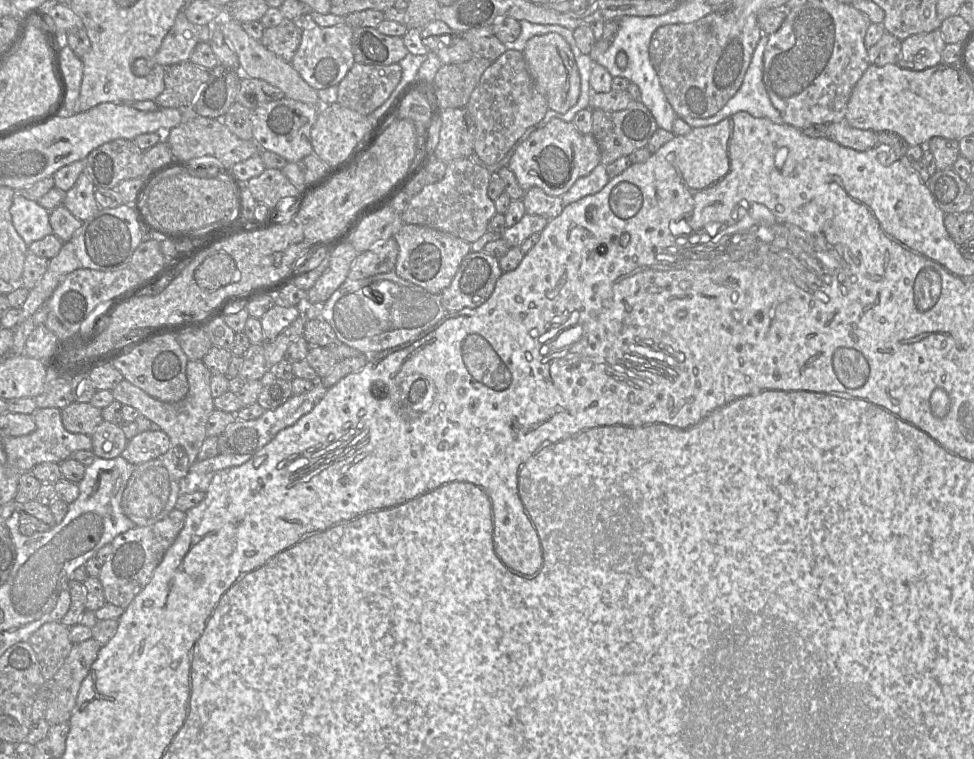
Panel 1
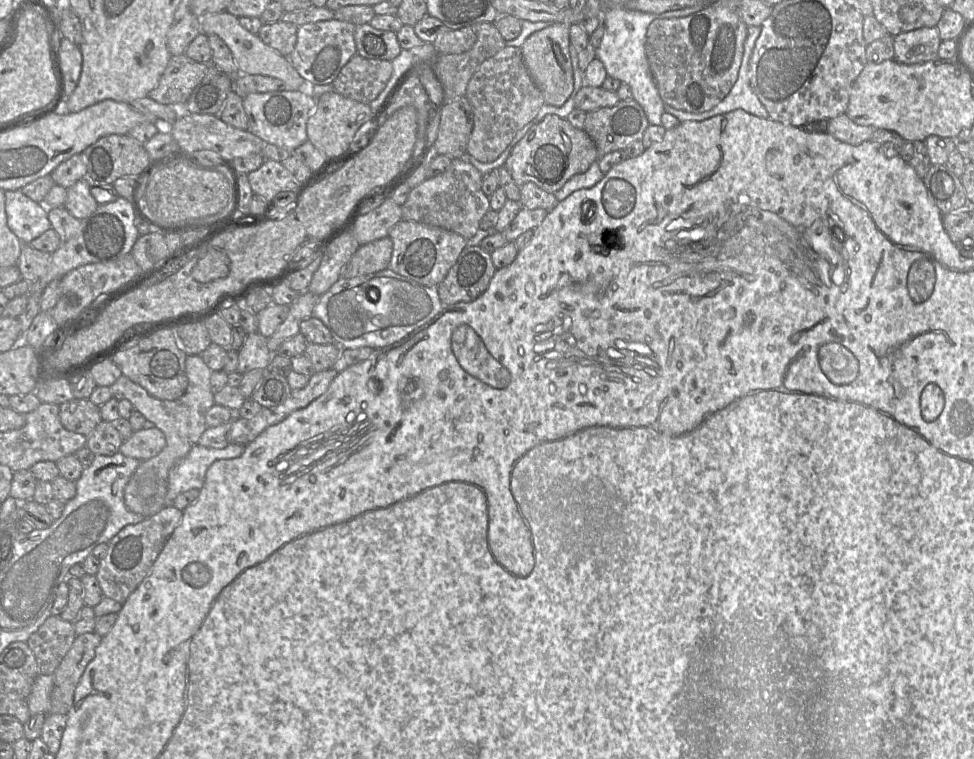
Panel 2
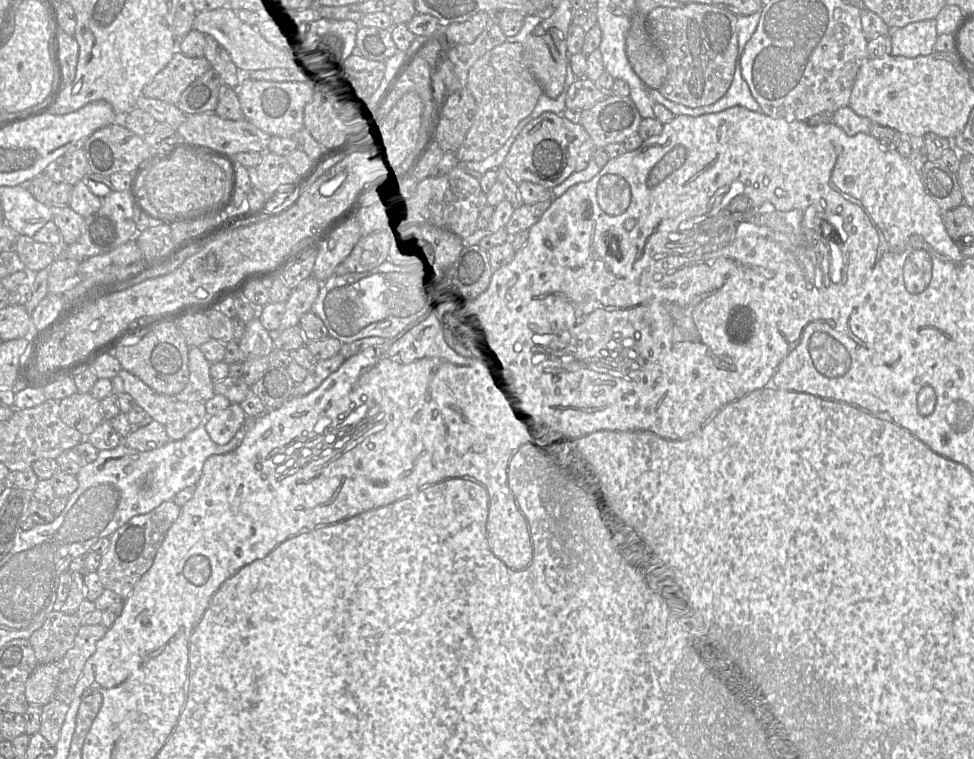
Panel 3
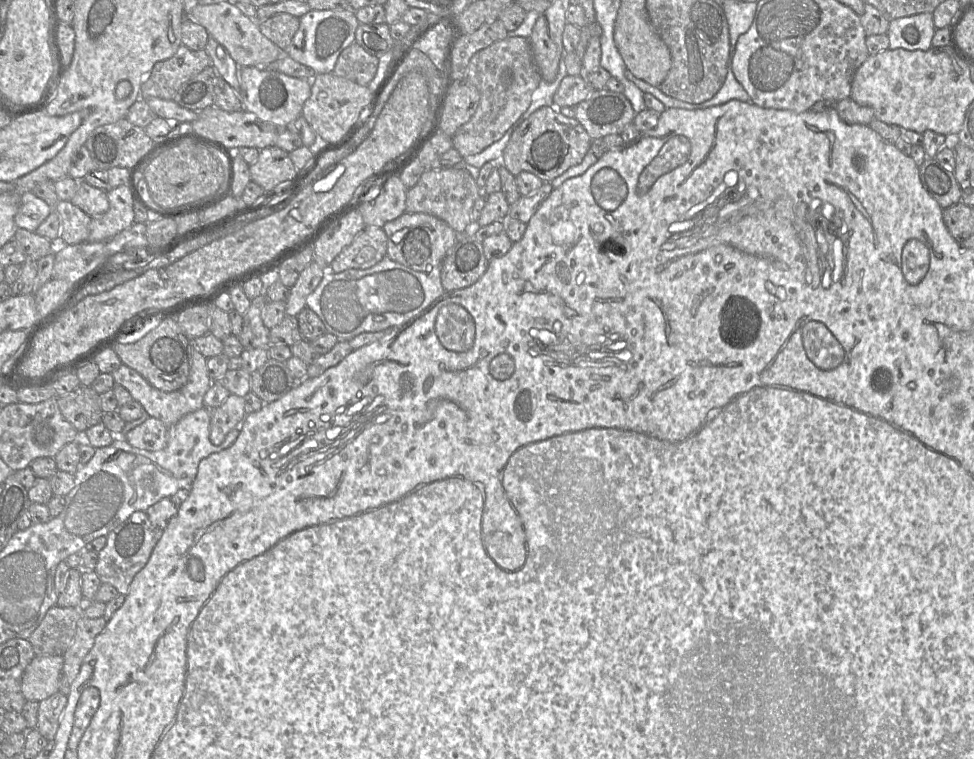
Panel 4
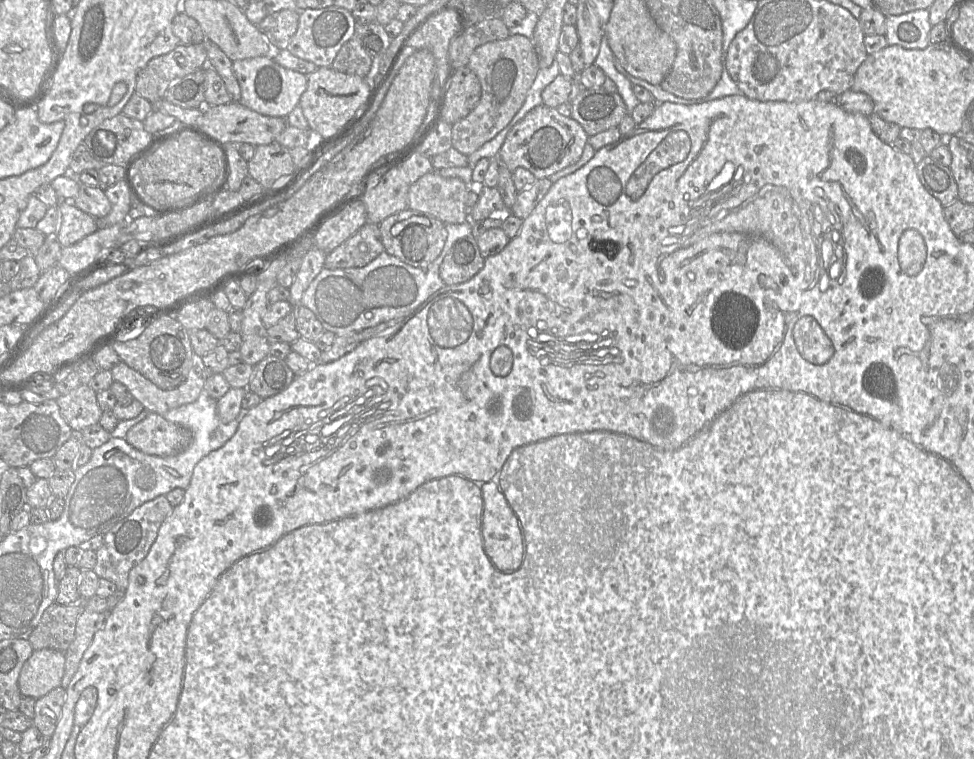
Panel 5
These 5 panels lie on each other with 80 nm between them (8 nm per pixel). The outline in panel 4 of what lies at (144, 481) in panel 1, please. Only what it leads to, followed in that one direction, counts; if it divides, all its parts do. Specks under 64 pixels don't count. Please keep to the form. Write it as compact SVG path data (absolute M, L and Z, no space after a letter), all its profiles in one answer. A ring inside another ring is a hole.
M193 346L189 377L186 384L179 390L173 392L158 390L138 372L124 364L121 364L118 369L113 371L112 376L115 384L126 388L132 398L144 407L150 417L159 419L166 427L176 424L183 416L204 407L204 396L213 383L207 368L207 358Z

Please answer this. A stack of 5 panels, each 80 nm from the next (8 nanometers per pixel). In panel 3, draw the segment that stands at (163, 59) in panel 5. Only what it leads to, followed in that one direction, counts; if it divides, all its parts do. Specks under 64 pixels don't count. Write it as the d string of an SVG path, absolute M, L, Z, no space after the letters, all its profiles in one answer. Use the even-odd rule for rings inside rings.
M181 51L176 52L168 65L143 88L142 94L177 104L183 91L210 68L205 57L190 58Z

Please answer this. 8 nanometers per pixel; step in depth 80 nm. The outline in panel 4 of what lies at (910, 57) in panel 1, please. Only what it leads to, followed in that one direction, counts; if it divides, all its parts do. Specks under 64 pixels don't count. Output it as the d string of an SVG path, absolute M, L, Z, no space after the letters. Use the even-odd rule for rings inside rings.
M932 13L891 20L886 33L889 38L889 49L927 51L932 47L935 30Z

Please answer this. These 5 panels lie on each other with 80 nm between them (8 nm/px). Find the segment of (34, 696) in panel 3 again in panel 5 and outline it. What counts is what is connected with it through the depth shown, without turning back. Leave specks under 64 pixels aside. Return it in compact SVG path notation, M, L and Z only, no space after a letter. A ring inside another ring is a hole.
M53 649L34 650L19 675L22 696L39 699L61 686L65 670L65 652Z

